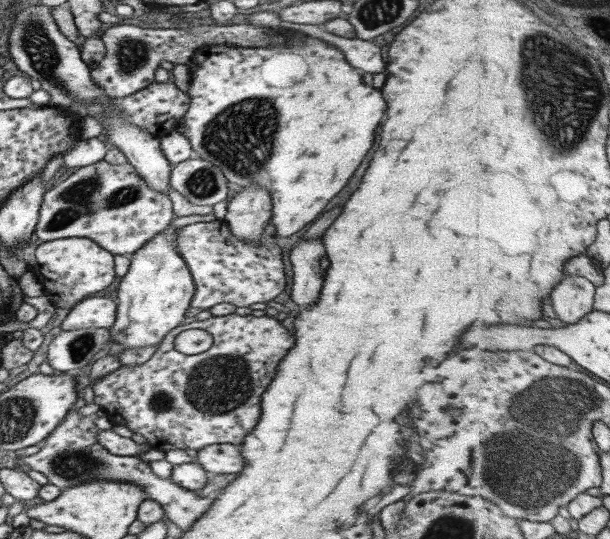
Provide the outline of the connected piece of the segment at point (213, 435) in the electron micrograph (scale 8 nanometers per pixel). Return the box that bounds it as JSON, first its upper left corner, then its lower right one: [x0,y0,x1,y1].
[91,313,295,451]

